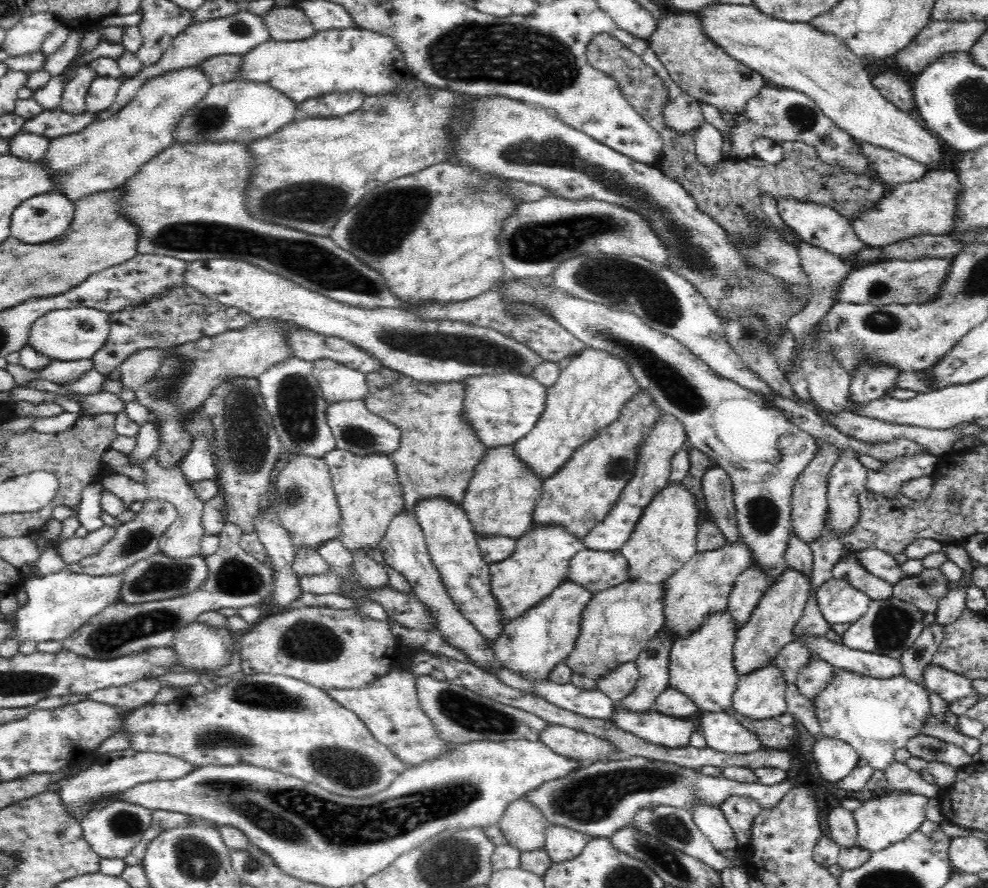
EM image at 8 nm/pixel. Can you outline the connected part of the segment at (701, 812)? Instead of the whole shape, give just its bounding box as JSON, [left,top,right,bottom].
[690,802,737,851]

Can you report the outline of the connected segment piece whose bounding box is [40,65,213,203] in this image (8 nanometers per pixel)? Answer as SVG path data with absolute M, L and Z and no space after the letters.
M200 65L171 70L148 79L136 96L112 117L96 121L80 133L50 139L40 161L52 171L56 191L75 203L83 196L120 187L138 174L146 162L174 144L178 122L208 94L212 85Z

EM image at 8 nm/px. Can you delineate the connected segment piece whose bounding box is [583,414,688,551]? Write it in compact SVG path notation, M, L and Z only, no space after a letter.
M670 414L660 416L660 420L652 426L650 434L646 436L644 444L638 446L637 470L634 477L624 486L618 502L606 515L606 518L596 524L583 538L586 548L600 551L621 550L630 538L638 519L642 516L642 511L648 506L658 490L665 487L670 481L671 462L674 454L678 450L682 450L682 447L687 443L687 434L682 422Z

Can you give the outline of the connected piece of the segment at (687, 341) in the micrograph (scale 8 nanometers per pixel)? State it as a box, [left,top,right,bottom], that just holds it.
[550,252,927,462]

